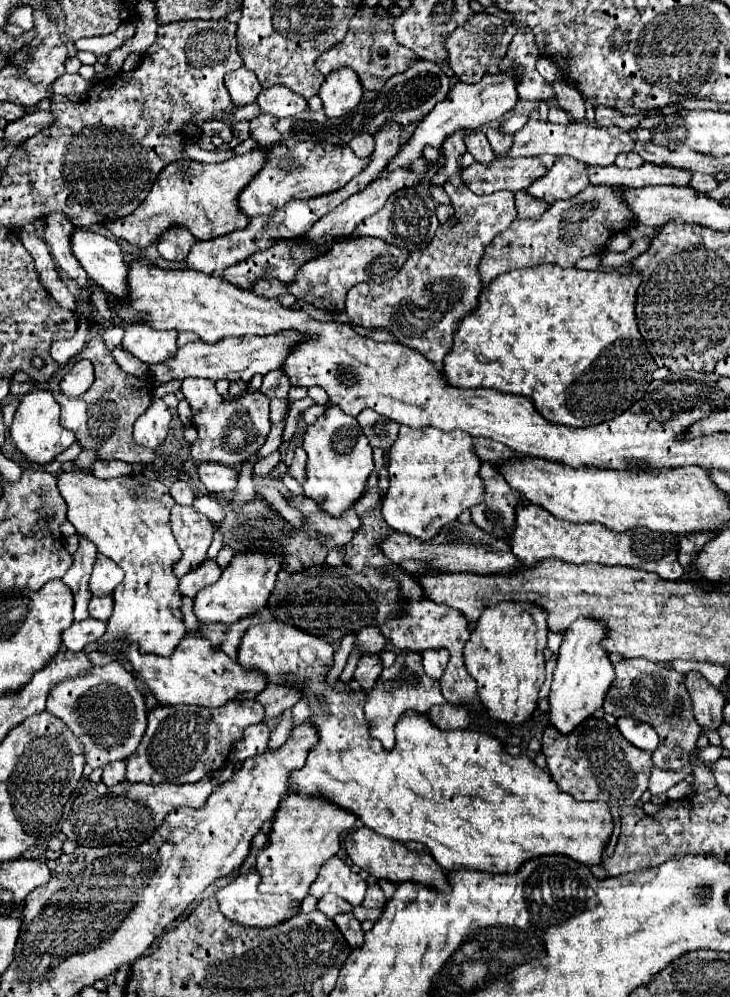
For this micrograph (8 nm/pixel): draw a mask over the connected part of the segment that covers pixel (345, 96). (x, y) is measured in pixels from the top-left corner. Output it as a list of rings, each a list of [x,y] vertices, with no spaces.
[[[344,67],[334,71],[322,83],[318,97],[322,99],[322,109],[326,117],[342,117],[348,115],[362,99],[362,85],[358,83],[358,75]]]

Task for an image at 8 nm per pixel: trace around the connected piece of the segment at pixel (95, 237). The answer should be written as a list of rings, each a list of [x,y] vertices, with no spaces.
[[[74,229],[72,251],[86,273],[116,301],[128,299],[128,265],[116,241],[84,229]]]

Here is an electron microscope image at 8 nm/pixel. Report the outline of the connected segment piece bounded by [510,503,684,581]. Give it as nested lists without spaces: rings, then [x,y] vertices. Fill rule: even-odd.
[[[520,505],[516,509],[516,529],[510,541],[512,553],[522,565],[534,565],[542,559],[562,559],[570,563],[600,563],[600,565],[626,565],[652,571],[666,581],[678,581],[684,569],[678,563],[678,535],[664,535],[658,531],[646,531],[638,527],[626,533],[616,533],[606,527],[594,527],[590,523],[566,523],[554,519],[546,509],[538,505]],[[666,549],[666,553],[664,553]]]

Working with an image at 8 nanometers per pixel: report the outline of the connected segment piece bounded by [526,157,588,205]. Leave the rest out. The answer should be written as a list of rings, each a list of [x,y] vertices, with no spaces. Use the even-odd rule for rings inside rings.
[[[558,157],[554,167],[526,191],[546,205],[552,205],[558,199],[570,199],[588,185],[586,169],[586,163],[580,163],[572,157]]]

